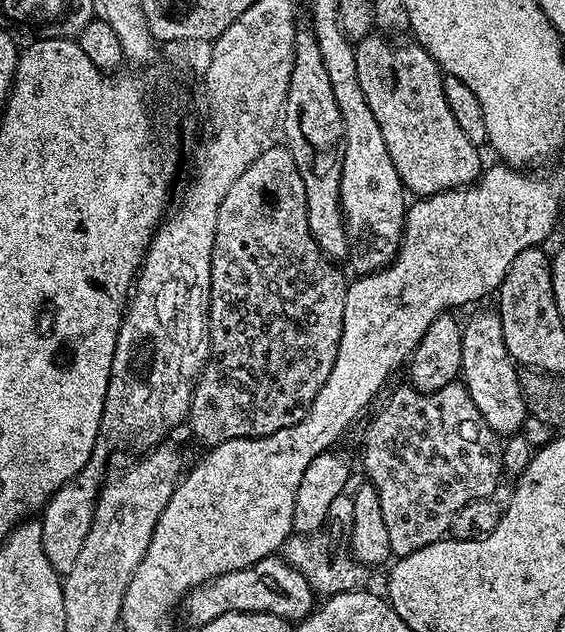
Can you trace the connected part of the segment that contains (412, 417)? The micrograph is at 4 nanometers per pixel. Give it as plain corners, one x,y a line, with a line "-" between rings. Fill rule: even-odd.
460,381
447,384
443,388
439,388
439,392
431,392
430,394
424,394
408,384
402,384
386,400
385,407
370,420
369,427
365,430
365,451
361,454
361,462
365,465
364,477
375,488
379,496
381,519
383,524
387,524
387,537
391,540
391,555
394,559
406,558
411,552
419,552
419,548
427,548
427,544
442,541
450,533
455,520
455,512
459,512
459,508
463,508
463,504
471,504
471,500
479,500
480,498
493,498
496,495
497,476
503,472
499,465
498,455
497,458
493,455
497,450
497,442
499,442
498,435
494,434
493,429
481,419
479,408
475,408
467,388

